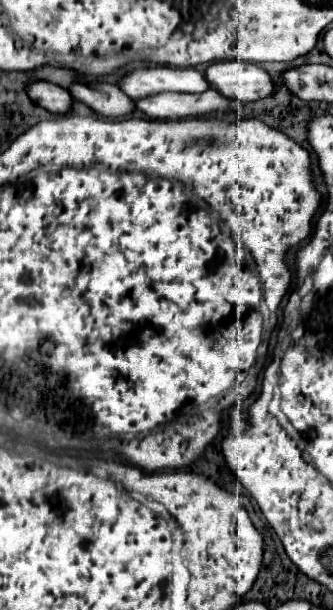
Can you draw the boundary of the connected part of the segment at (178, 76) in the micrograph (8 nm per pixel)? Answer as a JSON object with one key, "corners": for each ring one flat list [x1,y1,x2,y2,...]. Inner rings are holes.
{"corners":[[140,67,126,73,118,87,130,99,142,99,148,95,156,95,162,91,178,91,178,93,202,93,210,89,204,79,202,69,198,67]]}

